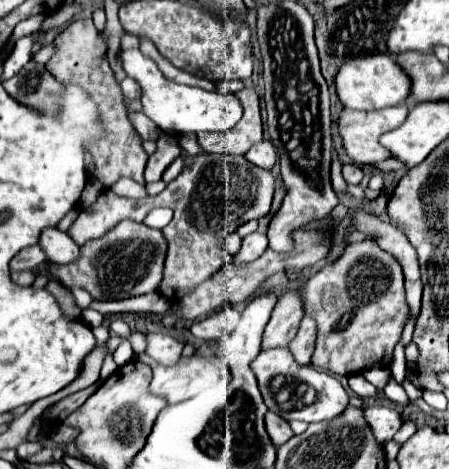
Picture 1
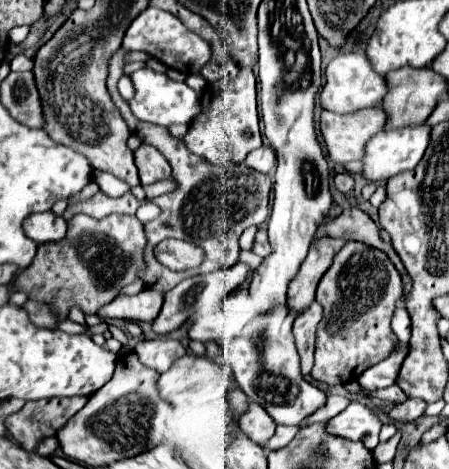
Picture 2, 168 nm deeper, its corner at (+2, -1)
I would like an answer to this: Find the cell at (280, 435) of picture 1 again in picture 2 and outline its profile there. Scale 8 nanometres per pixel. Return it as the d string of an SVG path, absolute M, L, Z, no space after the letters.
M254 401L248 403L248 409L240 417L240 429L246 437L250 437L254 443L264 445L276 431L276 423L270 419L270 415Z

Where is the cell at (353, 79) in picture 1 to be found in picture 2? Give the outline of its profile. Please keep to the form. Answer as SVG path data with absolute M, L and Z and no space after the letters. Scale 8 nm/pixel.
M340 53L326 65L326 81L320 91L320 107L334 113L352 113L366 107L382 105L386 81L368 63L364 53Z

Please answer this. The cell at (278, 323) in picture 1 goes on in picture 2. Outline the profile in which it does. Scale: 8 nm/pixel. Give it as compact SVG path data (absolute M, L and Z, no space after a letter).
M330 237L314 239L306 259L302 261L302 265L298 269L298 273L288 283L290 309L300 313L302 309L306 309L314 301L318 281L328 271L332 257L342 249L344 243L346 243L344 239L330 239Z

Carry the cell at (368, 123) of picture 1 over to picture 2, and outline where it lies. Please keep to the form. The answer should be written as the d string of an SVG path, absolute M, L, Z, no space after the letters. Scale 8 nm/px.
M380 107L338 115L332 111L320 113L320 133L328 149L328 157L336 163L348 163L364 157L368 139L384 129L386 115Z

